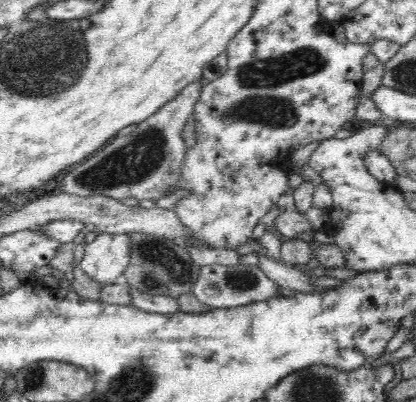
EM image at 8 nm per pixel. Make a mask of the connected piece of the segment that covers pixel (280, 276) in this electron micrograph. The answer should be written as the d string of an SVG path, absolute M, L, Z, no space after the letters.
M260 244L258 252L259 268L266 277L271 278L277 286L283 286L296 292L313 293L314 291L325 291L326 288L318 288L312 285L310 276L305 272L298 271L292 265L286 265L283 260L274 260L268 256L265 248Z

